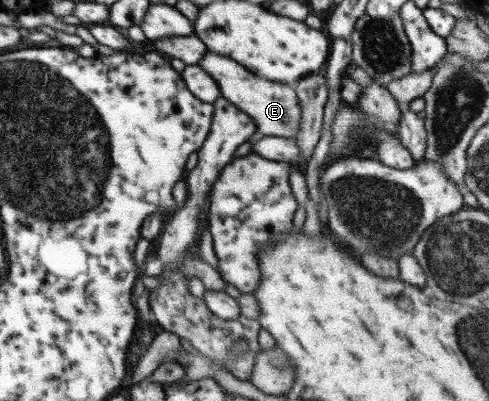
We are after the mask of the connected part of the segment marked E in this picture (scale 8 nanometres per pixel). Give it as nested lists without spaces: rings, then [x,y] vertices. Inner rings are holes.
[[[208,53],[206,59],[199,62],[202,67],[219,86],[221,96],[232,105],[236,105],[240,111],[250,115],[257,128],[260,137],[274,136],[282,138],[294,138],[298,136],[302,124],[302,106],[298,95],[290,85],[284,83],[272,83],[268,79],[256,77],[250,71],[246,71],[242,65],[238,65],[232,59]]]

